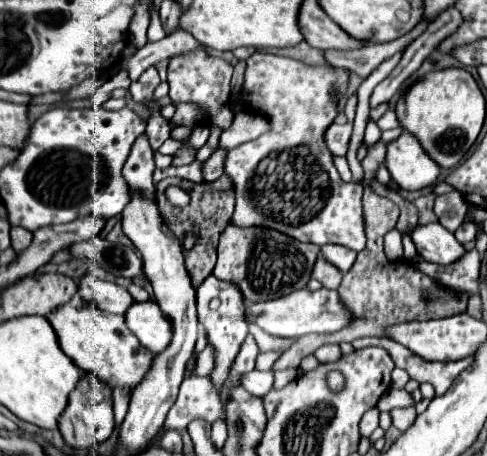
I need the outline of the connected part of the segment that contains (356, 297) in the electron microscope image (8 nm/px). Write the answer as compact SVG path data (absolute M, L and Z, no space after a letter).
M382 141L374 143L368 147L368 153L362 161L362 169L366 173L366 185L364 185L364 221L366 221L366 237L368 243L366 247L358 253L352 269L344 275L338 293L344 299L344 303L348 305L348 309L352 309L352 313L356 313L356 325L352 325L352 329L344 329L340 333L334 333L332 337L320 337L320 335L308 335L308 337L300 337L290 349L286 349L274 363L272 371L284 371L284 369L298 369L300 361L314 353L320 345L324 343L342 343L342 341L354 341L358 337L384 337L384 327L390 323L400 323L400 321L410 321L410 319L432 319L432 317L450 317L462 313L467 308L468 295L460 293L452 293L449 289L436 285L430 277L426 277L424 273L412 269L410 263L406 261L388 261L382 249L384 243L384 235L396 225L398 221L398 207L384 199L378 197L376 193L370 191L368 181L374 179L374 173L378 169L380 163L384 163L384 155L386 155L386 145Z

